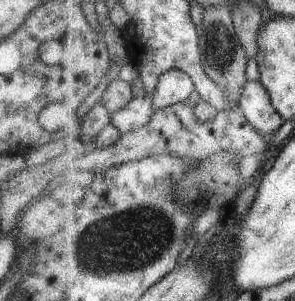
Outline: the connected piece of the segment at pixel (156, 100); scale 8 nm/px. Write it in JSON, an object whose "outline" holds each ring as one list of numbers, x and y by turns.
{"outline":[[174,69,161,76,157,90,153,92,153,105,160,110,178,103,184,103,195,91,192,77,186,72]]}

